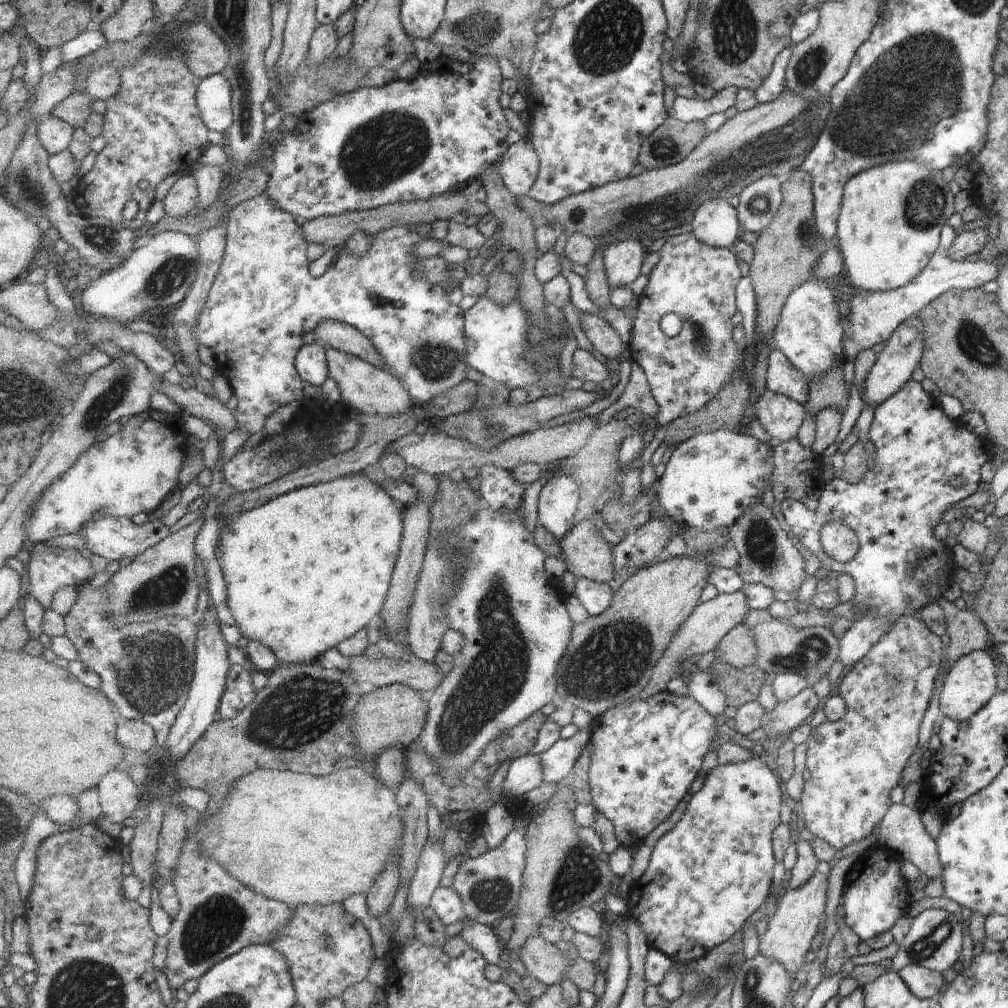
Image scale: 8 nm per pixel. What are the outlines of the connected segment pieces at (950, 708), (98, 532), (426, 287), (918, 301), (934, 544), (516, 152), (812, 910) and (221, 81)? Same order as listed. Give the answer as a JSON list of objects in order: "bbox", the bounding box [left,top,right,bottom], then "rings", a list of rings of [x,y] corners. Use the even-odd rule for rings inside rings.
[{"bbox":[940,650,997,721],"rings":[[[988,650],[972,651],[959,658],[949,670],[940,693],[941,717],[955,721],[970,720],[997,693],[996,660],[989,655]]]},{"bbox":[76,515,170,565],"rings":[[[104,515],[94,517],[88,525],[84,525],[76,534],[87,540],[87,548],[95,555],[102,555],[107,558],[111,565],[116,565],[118,561],[126,556],[136,556],[134,560],[144,554],[148,549],[159,545],[170,536],[170,527],[166,526],[161,519],[151,523],[138,525],[130,517],[115,517]]]},{"bbox":[197,191,469,434],"rings":[[[268,191],[231,212],[225,259],[200,317],[197,335],[201,344],[214,350],[217,371],[228,378],[239,399],[234,414],[241,427],[252,434],[262,432],[272,414],[305,398],[306,381],[297,367],[298,355],[304,347],[302,336],[307,332],[316,332],[324,321],[355,326],[371,338],[392,367],[392,374],[405,383],[419,404],[430,402],[466,382],[469,366],[465,333],[467,311],[452,304],[445,284],[430,284],[414,278],[414,268],[420,260],[420,257],[414,256],[414,246],[425,239],[418,234],[419,227],[400,225],[374,235],[372,250],[361,257],[348,248],[342,248],[338,260],[322,277],[312,277],[308,269],[309,243],[305,230],[298,226],[296,215],[277,205]]]},{"bbox":[841,225,1001,384],"rings":[[[945,225],[940,232],[940,244],[938,250],[932,255],[926,268],[912,282],[900,288],[881,292],[857,291],[848,298],[850,310],[848,316],[842,318],[844,331],[843,351],[841,356],[843,375],[846,376],[846,384],[850,384],[852,378],[852,366],[856,360],[856,354],[866,348],[872,348],[879,342],[887,341],[892,333],[898,331],[911,317],[916,316],[929,302],[938,298],[943,292],[950,289],[977,289],[986,282],[995,280],[1001,269],[1001,258],[990,260],[980,259],[975,262],[955,261],[948,256],[956,238],[955,229]]]},{"bbox":[780,379,995,620],"rings":[[[912,379],[875,408],[868,437],[876,447],[877,456],[872,456],[876,464],[873,470],[867,470],[860,482],[852,484],[842,478],[827,481],[815,511],[798,502],[796,498],[787,498],[781,504],[780,518],[802,544],[819,558],[821,567],[852,576],[856,585],[854,600],[869,608],[864,617],[894,617],[896,620],[922,608],[931,600],[925,593],[926,585],[938,583],[945,588],[949,582],[955,580],[956,569],[949,570],[949,558],[953,557],[951,550],[940,539],[934,538],[932,532],[950,504],[964,500],[977,491],[982,480],[980,468],[993,458],[995,445],[988,438],[974,435],[962,421],[948,418],[936,398],[929,396],[922,389],[922,385]],[[952,476],[962,476],[966,485],[960,489],[949,486],[948,480]],[[828,523],[842,523],[857,536],[858,550],[847,563],[835,561],[822,548],[820,531]]]},{"bbox":[499,137,541,197],"rings":[[[528,137],[512,145],[499,166],[506,186],[517,197],[530,194],[541,170],[541,158]]]},{"bbox":[759,861,833,994],"rings":[[[818,861],[814,876],[800,888],[786,887],[780,898],[777,900],[777,910],[774,915],[768,918],[766,932],[759,938],[759,954],[775,961],[781,962],[787,973],[793,976],[793,994],[800,986],[795,974],[804,964],[804,955],[809,951],[810,944],[824,920],[826,909],[826,894],[828,894],[828,876],[833,864]]]},{"bbox":[199,73,235,133],"rings":[[[224,73],[203,79],[199,90],[199,103],[210,129],[228,133],[235,121],[233,96],[233,84]]]}]

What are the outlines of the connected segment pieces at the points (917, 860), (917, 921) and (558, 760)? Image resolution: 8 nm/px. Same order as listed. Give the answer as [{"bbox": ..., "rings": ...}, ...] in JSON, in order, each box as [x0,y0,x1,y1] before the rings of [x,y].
[{"bbox":[876,803,943,882],"rings":[[[892,803],[877,826],[876,831],[880,846],[884,846],[884,848],[888,848],[892,852],[897,852],[900,858],[912,862],[929,879],[939,878],[942,882],[943,870],[939,861],[937,844],[926,832],[918,810],[904,805],[904,803]]]},{"bbox":[889,909,964,974],"rings":[[[944,909],[924,910],[919,916],[913,918],[913,924],[908,934],[899,945],[899,950],[892,959],[892,963],[889,964],[891,970],[898,972],[905,966],[917,964],[944,974],[953,964],[956,964],[956,961],[962,959],[961,952],[964,948],[962,945],[964,938],[963,924],[952,913]]]},{"bbox":[543,724,593,783],"rings":[[[593,724],[578,731],[570,739],[556,740],[556,744],[543,756],[545,766],[545,783],[564,783],[572,774],[576,762],[580,760],[584,746],[592,740]]]}]

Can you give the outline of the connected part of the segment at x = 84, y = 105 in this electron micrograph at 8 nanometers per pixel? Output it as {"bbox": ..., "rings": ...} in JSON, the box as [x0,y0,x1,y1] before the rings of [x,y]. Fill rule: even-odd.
{"bbox":[52,91,94,129],"rings":[[[86,91],[74,92],[54,109],[52,116],[65,120],[75,129],[85,128],[94,114],[92,110],[94,101],[92,94]]]}

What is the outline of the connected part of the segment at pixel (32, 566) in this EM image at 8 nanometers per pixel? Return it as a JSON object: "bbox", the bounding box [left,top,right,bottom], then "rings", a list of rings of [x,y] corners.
{"bbox":[29,543,96,612],"rings":[[[47,543],[36,544],[29,562],[30,594],[33,595],[48,612],[54,604],[54,594],[64,586],[77,586],[92,582],[96,576],[96,568],[88,558],[84,558],[76,549],[54,549]]]}

